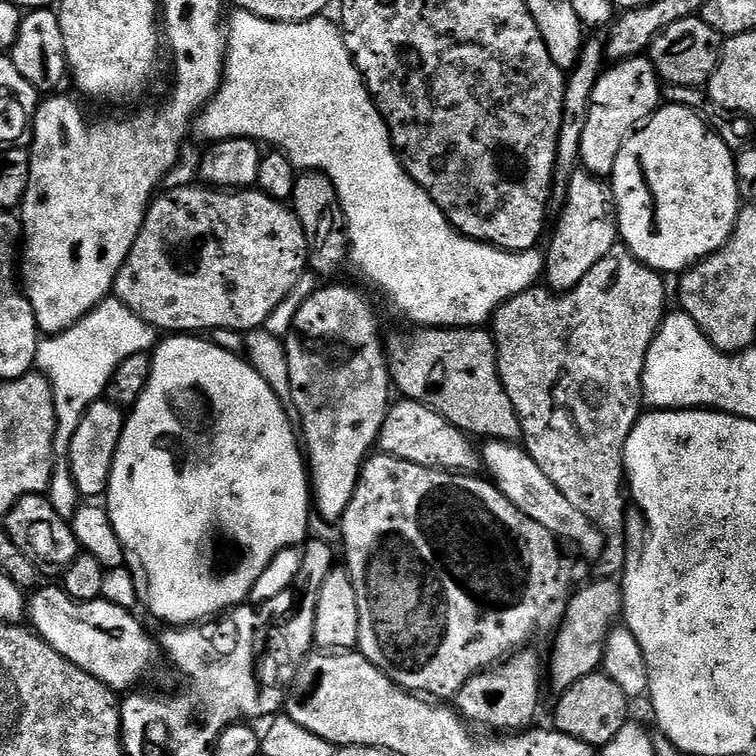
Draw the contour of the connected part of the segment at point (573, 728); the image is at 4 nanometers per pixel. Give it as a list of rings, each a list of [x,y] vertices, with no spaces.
[[[602,670],[583,676],[574,686],[563,689],[559,693],[560,702],[556,706],[556,724],[555,731],[566,734],[570,738],[578,738],[578,742],[586,742],[592,748],[597,750],[604,747],[622,730],[622,726],[630,723],[628,716],[628,704],[630,698],[622,694],[613,680]]]

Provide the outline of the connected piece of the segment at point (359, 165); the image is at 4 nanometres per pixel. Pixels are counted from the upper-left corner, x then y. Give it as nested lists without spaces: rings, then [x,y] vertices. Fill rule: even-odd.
[[[233,11],[226,24],[226,51],[224,53],[224,78],[220,81],[220,88],[215,96],[204,106],[204,111],[196,117],[190,132],[193,137],[201,136],[204,142],[215,142],[229,138],[247,138],[257,142],[263,142],[273,149],[285,153],[292,165],[297,170],[311,170],[322,172],[334,182],[334,190],[340,199],[340,208],[344,211],[344,222],[350,245],[350,264],[360,268],[360,272],[368,280],[373,280],[382,291],[388,292],[392,304],[408,320],[413,320],[413,325],[426,328],[447,329],[449,326],[484,326],[496,315],[497,308],[505,304],[510,298],[522,294],[526,289],[537,283],[536,279],[544,276],[546,256],[543,251],[533,250],[527,254],[509,254],[501,248],[495,248],[493,244],[484,244],[480,240],[472,240],[469,236],[463,236],[442,214],[442,210],[414,178],[400,165],[400,158],[392,147],[392,135],[388,133],[386,122],[382,114],[377,110],[372,95],[368,93],[368,87],[360,72],[356,68],[350,50],[346,50],[344,38],[339,23],[324,20],[323,15],[314,17],[313,20],[303,20],[297,24],[287,24],[277,20],[263,20],[249,12]]]

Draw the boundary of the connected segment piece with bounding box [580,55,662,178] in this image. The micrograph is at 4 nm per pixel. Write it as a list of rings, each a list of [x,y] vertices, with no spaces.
[[[647,55],[621,60],[605,67],[598,78],[598,86],[594,86],[590,118],[586,118],[586,131],[582,134],[580,163],[583,169],[601,178],[611,177],[624,139],[661,104],[662,81]]]

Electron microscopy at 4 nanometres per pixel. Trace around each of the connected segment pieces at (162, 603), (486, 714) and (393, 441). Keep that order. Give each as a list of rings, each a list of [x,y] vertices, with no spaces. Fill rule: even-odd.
[[[172,334],[161,339],[155,345],[151,357],[152,373],[148,379],[148,388],[127,413],[116,457],[112,459],[112,501],[107,502],[106,509],[125,553],[140,563],[140,568],[148,579],[149,610],[158,619],[165,620],[165,625],[187,626],[207,622],[245,603],[251,597],[248,595],[251,594],[252,587],[267,570],[268,563],[283,548],[305,543],[310,532],[310,473],[302,455],[302,444],[298,439],[293,417],[285,401],[276,397],[271,386],[263,380],[262,375],[255,372],[247,359],[230,354],[214,346],[211,340],[196,334]]]
[[[517,650],[507,660],[484,669],[464,683],[462,690],[455,694],[454,707],[465,721],[473,725],[485,724],[488,730],[499,730],[504,734],[515,734],[533,727],[532,719],[535,718],[536,707],[540,704],[540,664],[535,654],[528,651]]]
[[[397,399],[389,407],[386,418],[382,422],[382,430],[378,448],[385,456],[393,456],[406,462],[414,462],[418,466],[440,468],[444,472],[463,472],[472,474],[482,464],[482,456],[475,448],[468,433],[451,424],[442,414],[430,410],[422,402]]]

